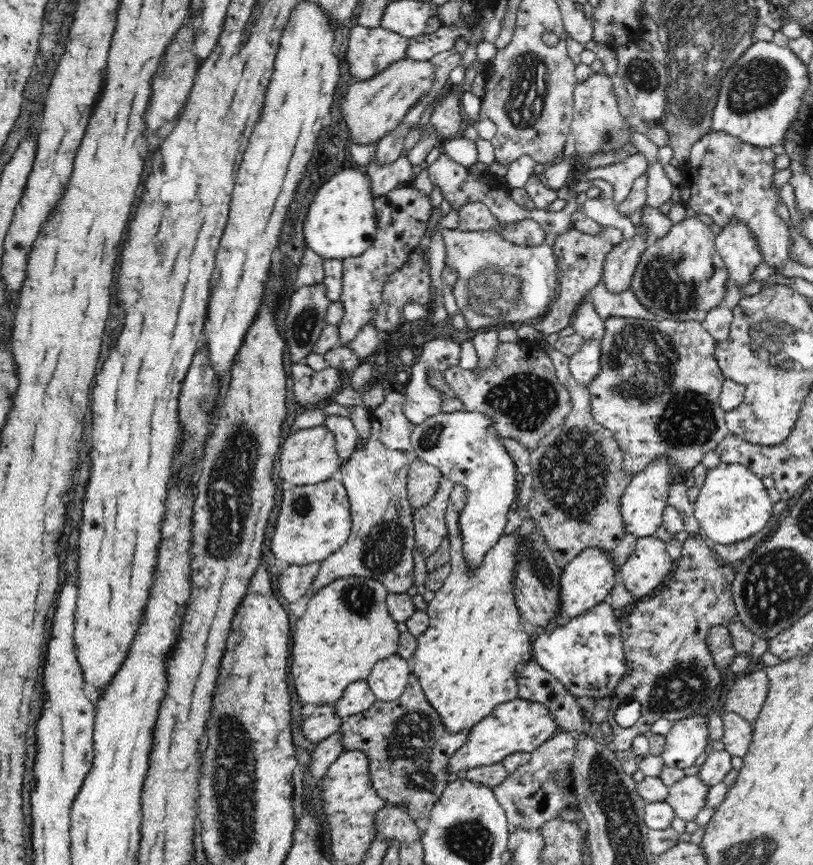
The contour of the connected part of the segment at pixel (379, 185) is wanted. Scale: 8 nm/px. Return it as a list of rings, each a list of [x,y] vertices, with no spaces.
[[[406,156],[397,158],[390,164],[377,164],[372,160],[365,165],[366,176],[369,178],[369,187],[373,198],[388,194],[388,192],[399,186],[412,183],[414,179],[412,165]]]

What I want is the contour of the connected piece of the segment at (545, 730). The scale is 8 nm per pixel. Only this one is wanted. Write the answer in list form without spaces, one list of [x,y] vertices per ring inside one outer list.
[[[516,698],[504,704],[498,704],[493,712],[470,729],[470,736],[467,737],[464,746],[458,748],[456,754],[450,758],[447,772],[456,774],[456,772],[470,771],[472,768],[499,764],[514,752],[531,754],[554,736],[558,728],[560,727],[554,721],[550,708],[538,702]]]

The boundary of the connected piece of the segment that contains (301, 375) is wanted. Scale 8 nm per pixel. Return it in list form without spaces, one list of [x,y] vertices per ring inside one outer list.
[[[294,363],[292,371],[292,392],[300,409],[316,407],[329,401],[341,384],[340,371],[331,366],[324,370],[312,370],[307,364]]]

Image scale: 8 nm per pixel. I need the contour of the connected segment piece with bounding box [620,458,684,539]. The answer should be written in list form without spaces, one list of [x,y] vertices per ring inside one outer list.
[[[658,458],[658,460],[650,461],[646,468],[642,469],[639,473],[635,473],[630,482],[630,486],[626,488],[626,492],[621,496],[620,512],[622,515],[624,530],[627,534],[633,534],[637,538],[653,535],[657,528],[663,524],[663,510],[668,506],[666,498],[672,485],[684,479],[682,476],[684,472],[679,472],[677,466],[669,464],[669,458]]]

